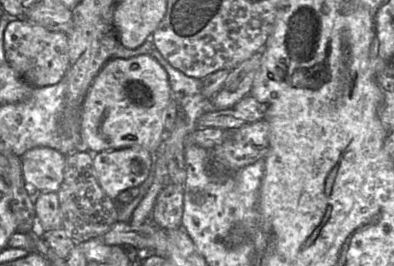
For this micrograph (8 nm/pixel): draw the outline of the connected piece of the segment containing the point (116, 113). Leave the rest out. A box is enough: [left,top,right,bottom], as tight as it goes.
[81,54,172,154]

